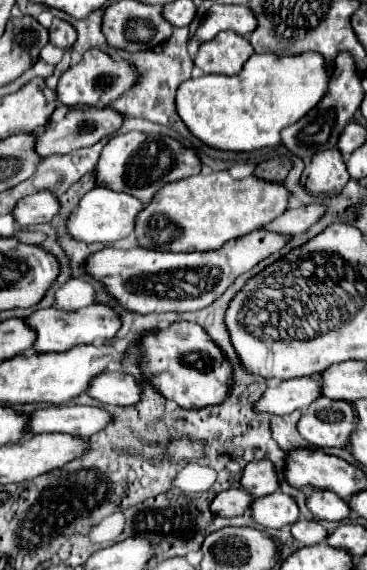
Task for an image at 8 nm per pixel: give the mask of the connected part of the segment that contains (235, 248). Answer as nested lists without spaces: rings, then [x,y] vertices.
[[[256,229],[246,237],[228,241],[216,251],[204,253],[166,253],[150,251],[142,247],[116,249],[104,247],[88,257],[88,271],[106,285],[112,297],[134,313],[162,313],[162,311],[198,311],[218,299],[242,273],[256,267],[260,261],[278,253],[290,241],[290,235],[274,233],[268,229]]]

